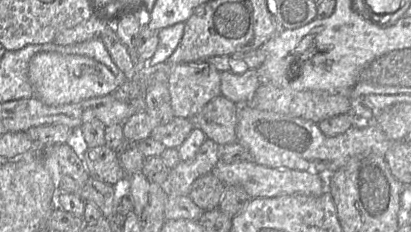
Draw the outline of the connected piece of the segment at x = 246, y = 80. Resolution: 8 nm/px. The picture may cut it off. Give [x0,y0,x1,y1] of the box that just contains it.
[220,69,260,105]

